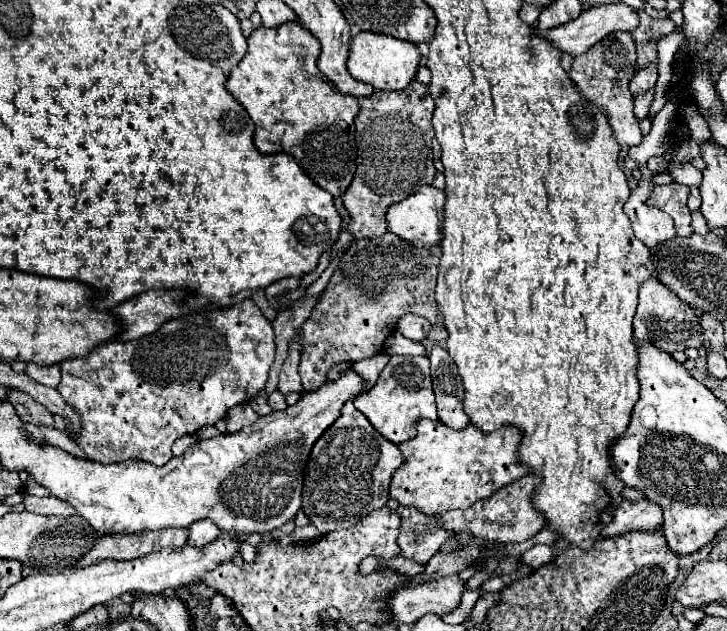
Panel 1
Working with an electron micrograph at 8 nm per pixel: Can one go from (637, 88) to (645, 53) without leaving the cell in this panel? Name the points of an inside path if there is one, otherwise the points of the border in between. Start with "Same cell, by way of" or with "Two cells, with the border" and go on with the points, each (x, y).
Two cells, with the border (639, 69), (645, 68), (648, 64), (653, 64), (657, 59)

